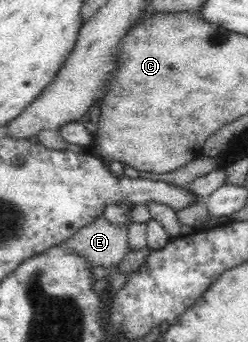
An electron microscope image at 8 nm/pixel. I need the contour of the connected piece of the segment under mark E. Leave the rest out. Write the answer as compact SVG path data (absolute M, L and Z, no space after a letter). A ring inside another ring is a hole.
M104 216L96 217L96 221L83 226L60 245L78 253L90 265L118 265L129 252L128 226L112 224Z

